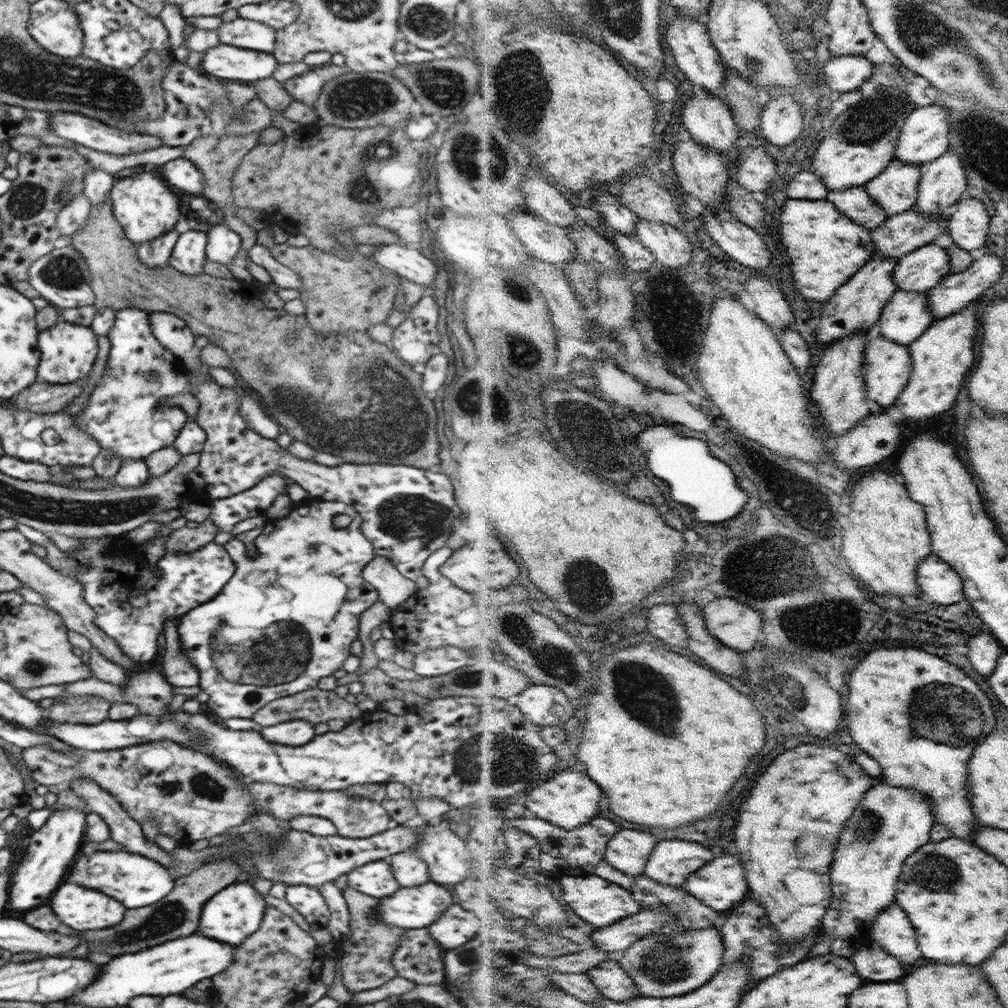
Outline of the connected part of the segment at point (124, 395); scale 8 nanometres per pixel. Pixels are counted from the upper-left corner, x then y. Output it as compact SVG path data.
M121 309L120 311L115 312L115 324L112 325L110 332L107 334L107 337L111 342L111 349L106 362L106 367L102 377L95 386L95 389L92 390L91 396L88 400L86 408L74 416L76 419L76 425L82 427L88 435L92 435L98 443L100 443L100 450L102 449L112 449L117 456L123 458L123 462L126 460L146 460L148 456L152 455L152 452L156 450L168 447L173 444L175 438L178 436L180 429L190 420L186 414L186 411L182 407L176 406L162 406L160 404L160 399L166 397L173 397L178 394L187 394L192 393L192 385L190 385L189 371L185 368L185 365L179 360L179 358L172 354L167 348L164 348L157 340L154 334L152 334L152 328L149 324L149 313L144 310L139 309Z

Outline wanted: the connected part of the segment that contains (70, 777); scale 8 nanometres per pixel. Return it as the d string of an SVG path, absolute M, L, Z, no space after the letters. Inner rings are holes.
M160 740L160 742L144 742L144 744L134 744L134 746L128 746L126 748L120 748L118 750L106 750L106 751L89 751L86 749L76 749L76 752L69 754L69 756L63 756L60 751L56 751L50 747L50 745L36 745L30 748L23 749L21 752L22 760L24 760L28 770L31 771L33 781L37 785L44 785L46 787L58 784L70 785L72 781L93 781L98 784L103 790L106 790L110 795L114 796L116 800L128 811L128 815L138 821L138 823L143 824L147 820L156 819L159 822L159 833L167 834L179 840L180 842L191 842L195 840L202 840L203 838L208 838L213 840L218 837L222 832L226 832L228 828L232 826L237 826L239 828L244 827L244 822L254 816L256 812L268 812L272 814L277 820L284 820L288 822L293 818L298 818L299 816L321 816L322 818L327 818L333 822L333 825L337 828L337 834L340 836L345 836L346 838L368 838L374 834L384 832L388 830L388 822L390 822L390 815L388 811L381 805L377 803L376 800L365 799L364 796L350 795L343 791L320 791L315 792L315 790L297 790L292 786L279 786L278 784L273 784L270 782L254 782L247 778L244 778L242 774L240 776L235 776L228 767L224 767L220 761L216 761L212 757L202 754L189 748L184 748L172 740Z

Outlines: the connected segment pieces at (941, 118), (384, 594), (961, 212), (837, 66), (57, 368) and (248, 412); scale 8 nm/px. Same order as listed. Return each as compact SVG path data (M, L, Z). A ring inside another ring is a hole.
M938 104L918 107L908 118L902 132L897 160L923 165L944 155L950 146L948 118L948 108Z
M376 555L362 570L362 576L378 591L379 600L395 609L418 589L385 556Z
M964 198L956 204L956 210L948 217L949 236L956 246L966 252L978 250L988 242L991 217L980 200Z
M865 54L834 55L826 66L826 82L839 94L860 90L876 70L876 64Z
M56 322L48 329L42 329L37 336L40 360L37 368L38 381L52 384L68 384L78 379L88 378L88 374L98 356L97 334L84 325L72 322Z
M242 394L238 403L238 412L246 420L246 424L259 435L276 440L282 428L264 413L264 409L252 396Z

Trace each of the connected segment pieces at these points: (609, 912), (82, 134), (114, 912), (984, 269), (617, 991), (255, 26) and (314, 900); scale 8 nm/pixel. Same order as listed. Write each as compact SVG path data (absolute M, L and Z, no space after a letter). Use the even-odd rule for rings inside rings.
M565 875L559 879L564 888L564 901L585 921L598 928L612 926L628 917L637 915L642 911L642 903L636 899L634 893L621 884L606 880L603 876L592 875L572 876Z
M53 112L50 115L50 130L60 138L112 154L124 155L162 146L160 137L128 134L106 126L100 120L73 112Z
M63 882L50 896L46 904L54 909L56 916L70 928L92 930L115 926L125 918L127 908L120 901L113 899L84 885Z
M986 251L984 257L972 262L966 270L963 270L960 274L958 272L948 274L938 286L926 292L934 319L944 319L944 317L960 311L960 309L968 307L968 304L971 304L974 298L978 298L986 288L994 286L1001 275L1004 275L1007 271L1005 261L1000 257L996 252Z
M619 956L612 957L600 966L588 972L594 983L600 986L602 993L618 1002L632 1002L643 996L636 980L623 967Z
M237 17L216 29L220 43L258 52L274 52L277 30L255 20Z
M287 885L284 899L304 916L312 929L325 928L330 923L330 909L317 887Z

